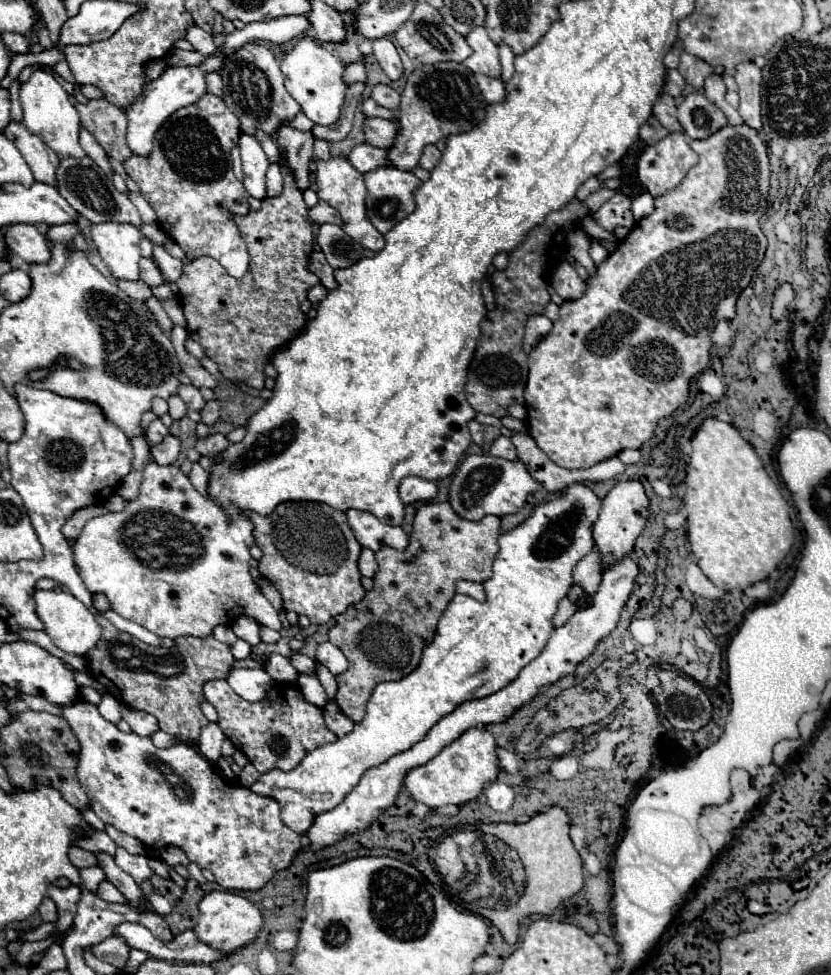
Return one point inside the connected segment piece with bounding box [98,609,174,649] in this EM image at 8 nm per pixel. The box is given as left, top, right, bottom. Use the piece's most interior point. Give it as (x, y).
(130, 627)

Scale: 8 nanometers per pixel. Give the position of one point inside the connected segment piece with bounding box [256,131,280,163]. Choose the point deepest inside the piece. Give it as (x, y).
(268, 145)

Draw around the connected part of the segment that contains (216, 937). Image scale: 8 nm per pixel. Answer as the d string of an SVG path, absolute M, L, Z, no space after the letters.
M212 891L200 901L200 915L198 915L198 925L196 925L194 933L196 933L198 941L220 951L222 955L232 955L234 951L254 943L260 929L262 929L260 911L248 899L240 897L238 893Z

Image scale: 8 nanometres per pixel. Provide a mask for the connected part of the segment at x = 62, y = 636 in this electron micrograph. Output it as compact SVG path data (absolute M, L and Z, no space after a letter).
M36 591L34 593L34 601L36 601L36 615L40 617L42 625L44 625L44 633L52 639L52 643L62 649L64 653L70 655L78 655L78 657L86 657L90 649L96 647L96 643L100 641L100 625L96 621L96 617L70 593L66 591Z

